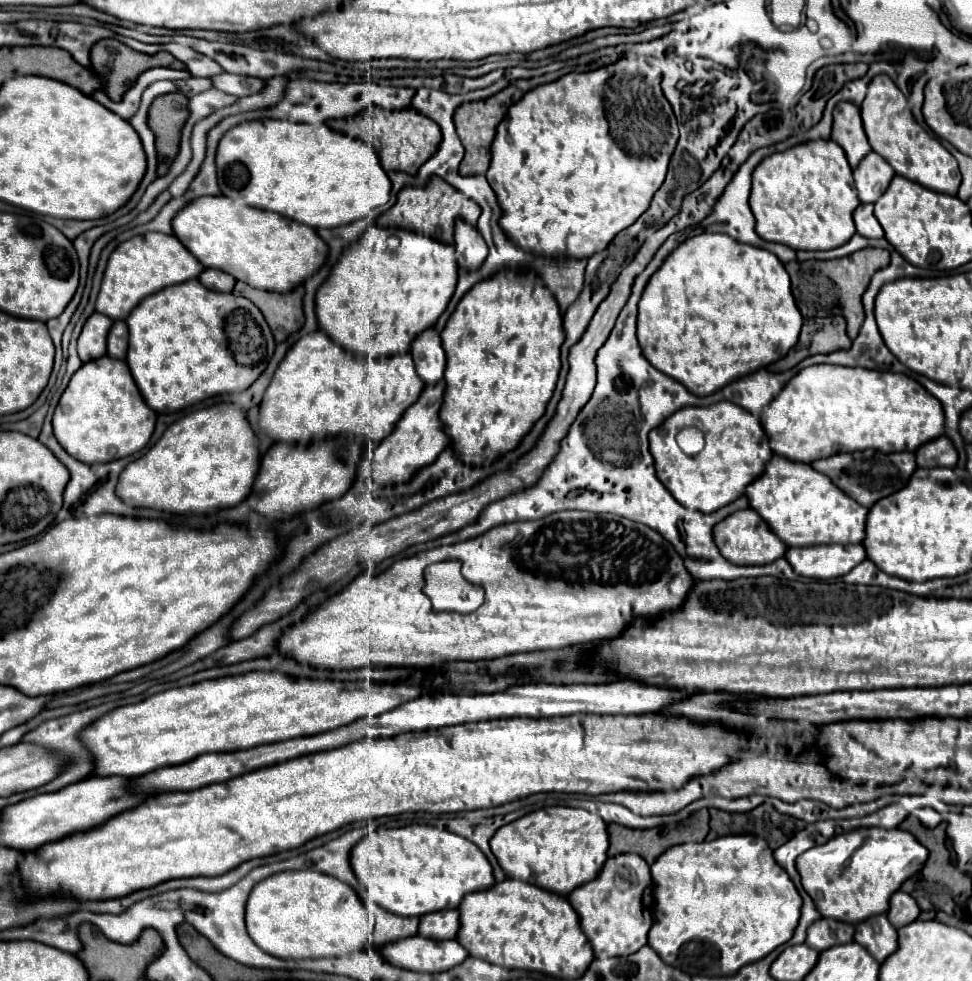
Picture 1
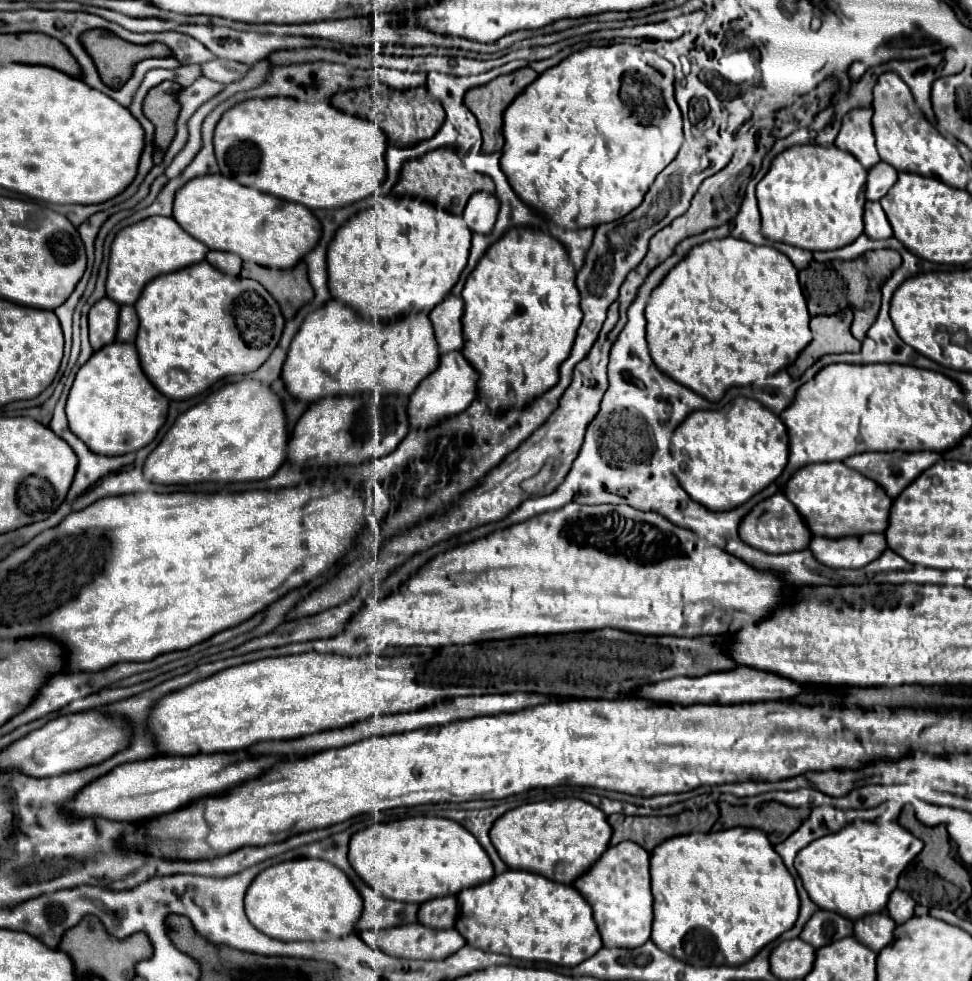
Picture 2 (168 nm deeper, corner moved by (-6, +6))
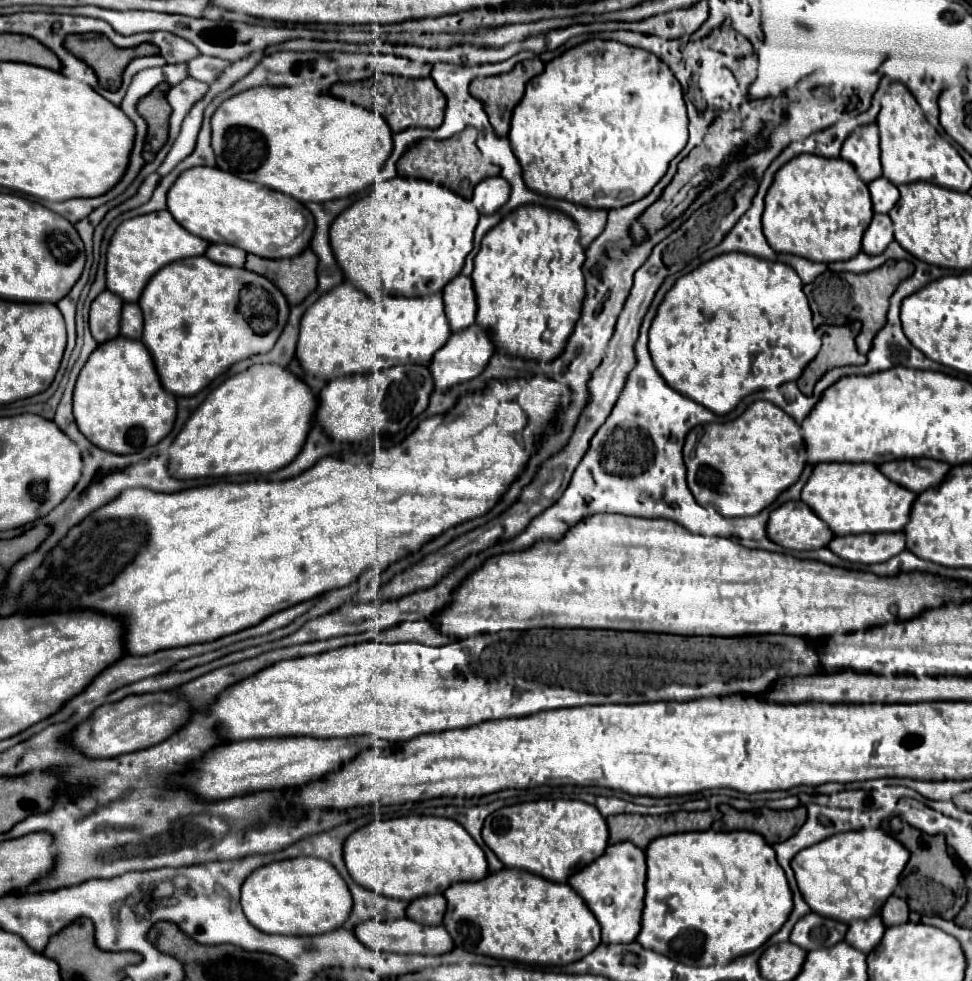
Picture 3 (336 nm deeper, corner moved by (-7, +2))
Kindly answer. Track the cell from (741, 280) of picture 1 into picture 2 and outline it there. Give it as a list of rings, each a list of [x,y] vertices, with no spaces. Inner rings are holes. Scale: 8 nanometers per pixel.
[[[735,237],[693,247],[661,285],[653,289],[645,317],[649,329],[647,343],[657,369],[707,401],[721,401],[727,389],[751,385],[789,367],[813,339],[807,301],[789,257],[783,257],[773,247],[757,247]]]

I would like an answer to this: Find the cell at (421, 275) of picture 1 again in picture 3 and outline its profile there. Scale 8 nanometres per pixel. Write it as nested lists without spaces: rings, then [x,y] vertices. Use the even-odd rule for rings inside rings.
[[[394,177],[390,181],[376,183],[366,197],[358,199],[336,217],[330,227],[330,247],[344,279],[356,289],[362,289],[368,297],[428,297],[432,293],[440,293],[454,277],[460,275],[464,259],[472,251],[472,237],[478,217],[480,215],[472,201],[458,197],[446,187],[418,179]]]

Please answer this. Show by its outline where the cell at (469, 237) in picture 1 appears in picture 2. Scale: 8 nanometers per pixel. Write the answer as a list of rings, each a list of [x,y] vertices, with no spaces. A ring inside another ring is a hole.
[[[473,193],[463,215],[467,219],[467,227],[477,233],[489,233],[497,219],[497,195],[495,193]]]

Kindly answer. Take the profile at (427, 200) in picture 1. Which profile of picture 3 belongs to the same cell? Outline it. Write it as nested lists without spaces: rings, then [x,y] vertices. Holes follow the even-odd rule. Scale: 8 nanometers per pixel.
[[[464,129],[462,133],[458,133],[456,137],[450,137],[446,141],[420,141],[418,145],[410,147],[396,163],[398,175],[400,177],[410,177],[410,179],[424,179],[424,181],[432,181],[438,183],[450,191],[454,191],[456,195],[470,199],[472,197],[472,189],[488,179],[498,175],[498,167],[480,161],[482,155],[478,153],[476,147],[476,133],[474,129]]]

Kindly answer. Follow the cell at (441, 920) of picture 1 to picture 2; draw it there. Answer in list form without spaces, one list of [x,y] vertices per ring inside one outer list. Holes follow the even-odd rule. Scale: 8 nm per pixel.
[[[441,897],[437,901],[427,901],[417,913],[417,921],[431,929],[451,929],[459,913],[459,903],[455,897]]]

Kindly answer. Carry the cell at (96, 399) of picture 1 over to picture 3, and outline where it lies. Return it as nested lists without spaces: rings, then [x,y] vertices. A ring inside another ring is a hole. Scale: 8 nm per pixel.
[[[118,337],[98,345],[82,367],[74,387],[74,419],[80,433],[100,449],[130,455],[156,445],[172,431],[176,419],[176,397],[162,389],[148,349],[140,341],[126,341],[124,337]]]

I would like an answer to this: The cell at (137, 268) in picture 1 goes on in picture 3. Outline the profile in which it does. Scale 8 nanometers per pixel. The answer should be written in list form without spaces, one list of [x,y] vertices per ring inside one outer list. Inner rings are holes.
[[[168,211],[148,213],[148,215],[128,219],[116,229],[116,233],[110,241],[108,253],[106,253],[108,291],[118,295],[126,303],[136,303],[140,299],[142,289],[146,287],[146,283],[158,269],[162,269],[178,259],[204,255],[208,245],[210,243],[206,243],[204,239],[182,229]]]

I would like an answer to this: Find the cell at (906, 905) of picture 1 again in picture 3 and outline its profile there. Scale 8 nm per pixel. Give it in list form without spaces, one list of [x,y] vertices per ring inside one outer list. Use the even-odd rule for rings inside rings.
[[[892,895],[892,897],[884,903],[880,915],[882,915],[882,921],[884,921],[888,927],[892,927],[892,925],[902,925],[902,923],[906,923],[906,921],[908,921],[908,913],[910,913],[908,903],[906,903],[904,899]]]

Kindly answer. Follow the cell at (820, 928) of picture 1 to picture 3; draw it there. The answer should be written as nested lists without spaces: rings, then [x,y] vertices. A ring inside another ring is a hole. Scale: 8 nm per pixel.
[[[808,913],[794,925],[790,941],[802,947],[804,951],[814,951],[814,949],[830,947],[844,941],[846,931],[848,931],[848,925],[840,921],[820,917],[818,913]]]

